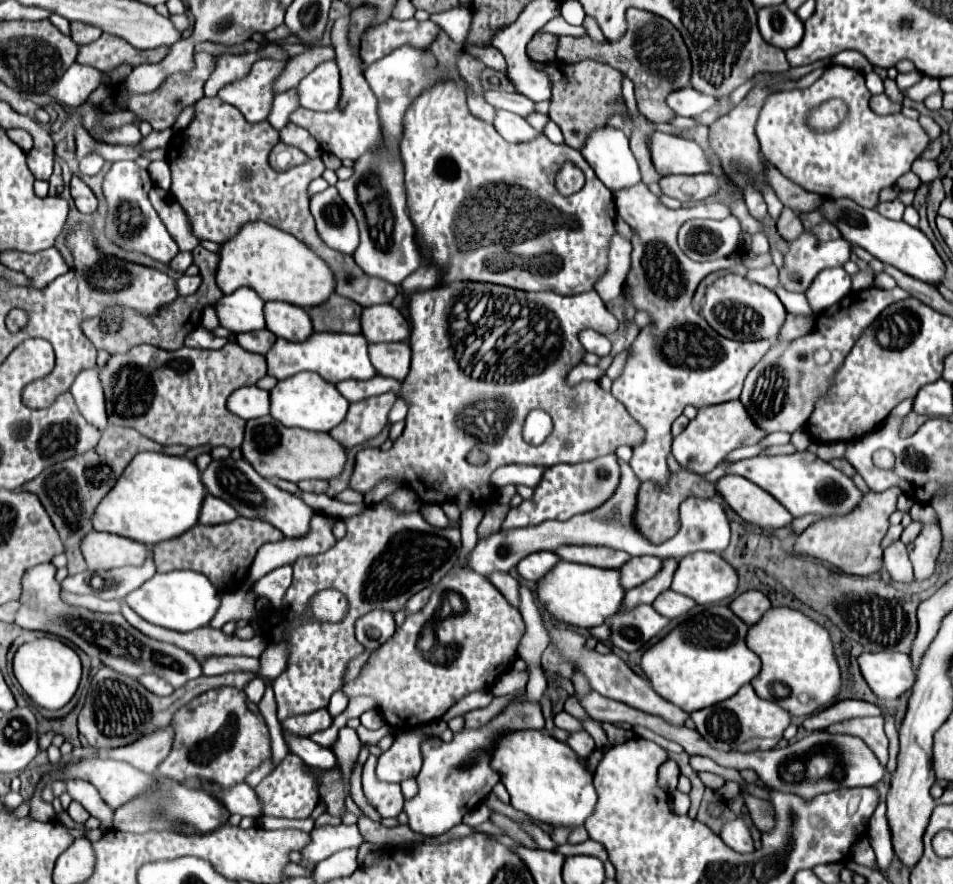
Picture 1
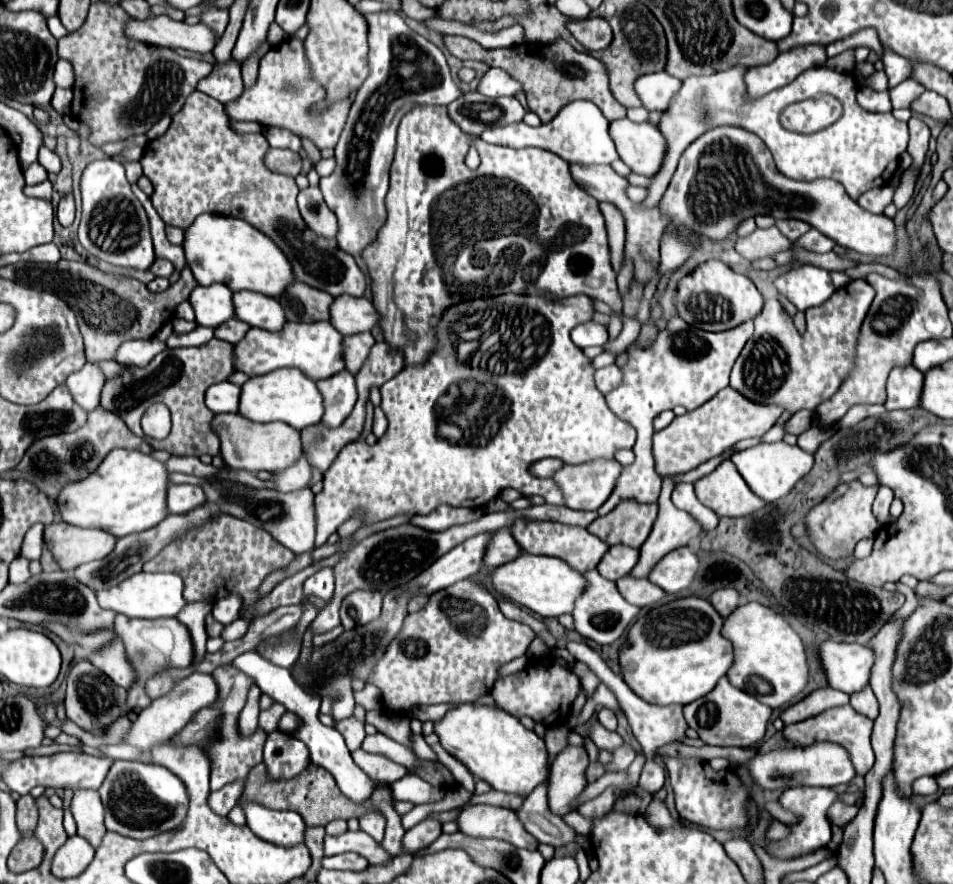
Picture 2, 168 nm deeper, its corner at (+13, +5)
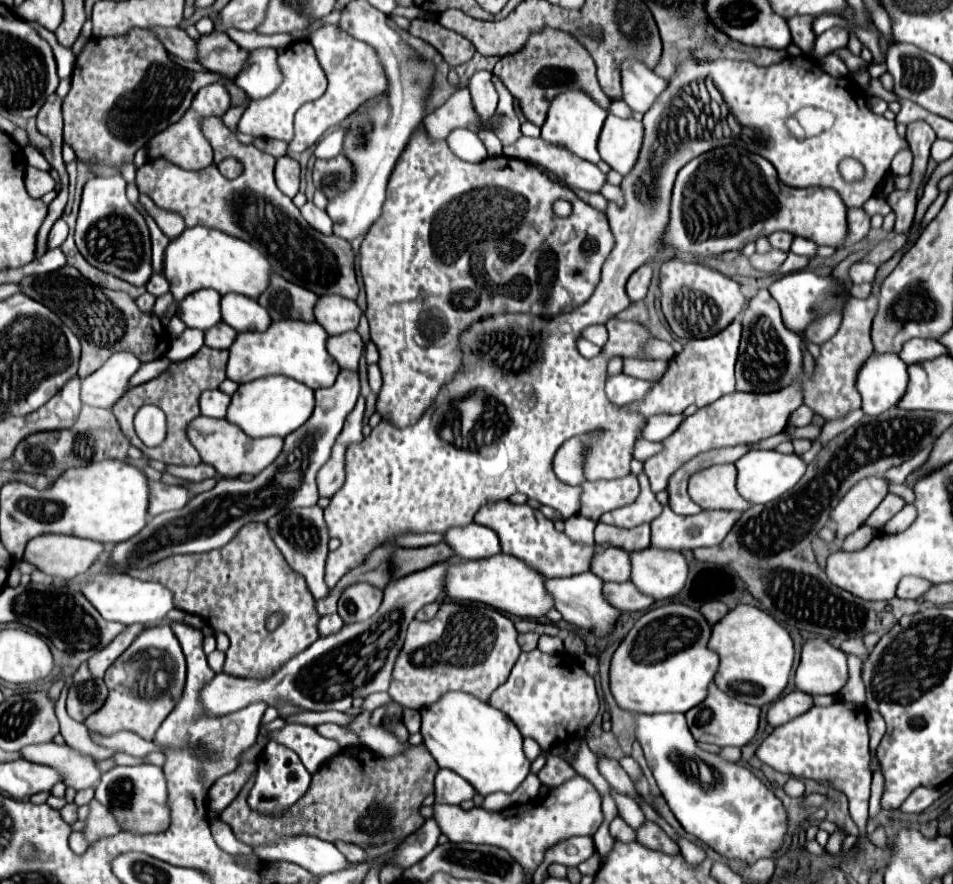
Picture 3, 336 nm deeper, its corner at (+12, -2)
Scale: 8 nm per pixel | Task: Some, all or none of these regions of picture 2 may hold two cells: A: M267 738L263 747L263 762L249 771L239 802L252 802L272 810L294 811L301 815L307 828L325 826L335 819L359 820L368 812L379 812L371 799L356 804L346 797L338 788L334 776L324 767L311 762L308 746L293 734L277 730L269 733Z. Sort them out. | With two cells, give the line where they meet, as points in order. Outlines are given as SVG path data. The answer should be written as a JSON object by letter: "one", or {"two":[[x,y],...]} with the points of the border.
{"A":{"two":[[263,762],[266,774],[271,779],[278,780],[290,779],[302,772],[311,762]]}}

